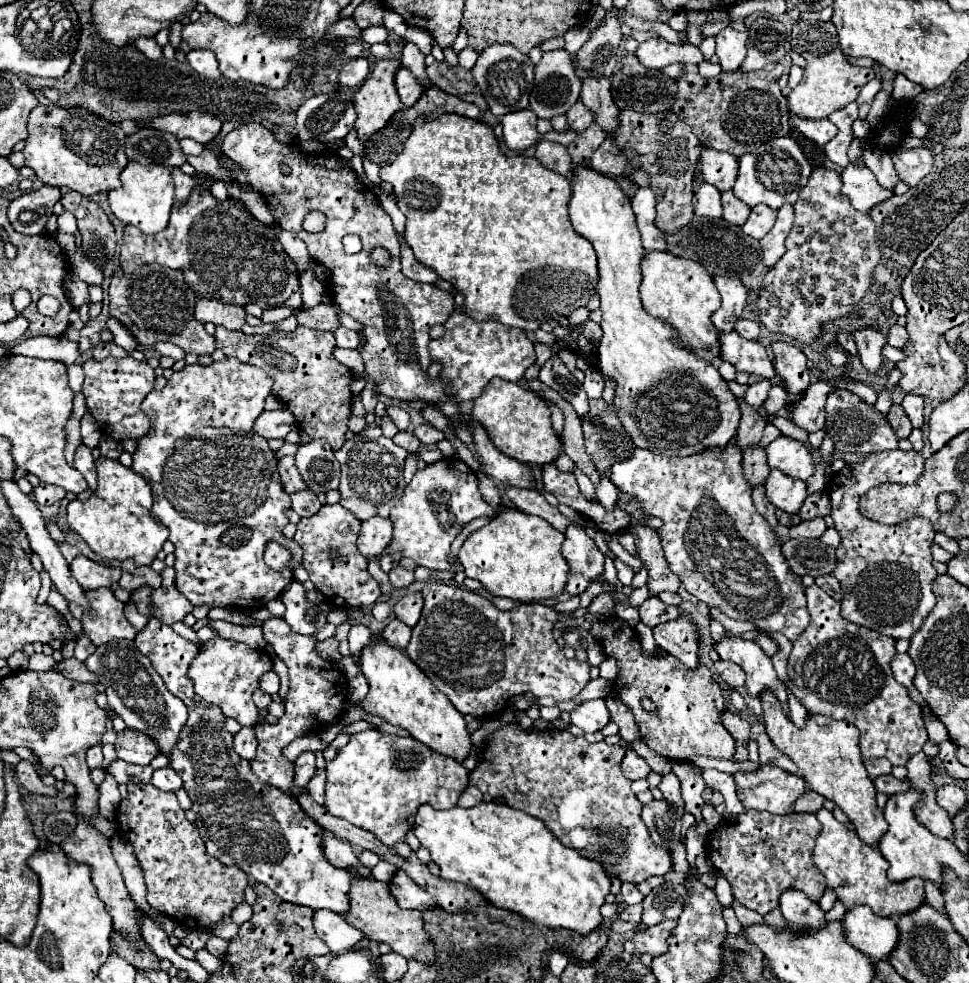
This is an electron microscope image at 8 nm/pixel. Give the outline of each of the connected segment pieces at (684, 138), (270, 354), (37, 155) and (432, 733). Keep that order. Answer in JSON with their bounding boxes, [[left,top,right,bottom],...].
[[614,110,700,234],[214,326,354,450],[24,104,126,196],[360,638,472,764]]

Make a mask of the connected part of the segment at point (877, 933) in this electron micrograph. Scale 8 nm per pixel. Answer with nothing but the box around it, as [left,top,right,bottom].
[842,906,898,960]

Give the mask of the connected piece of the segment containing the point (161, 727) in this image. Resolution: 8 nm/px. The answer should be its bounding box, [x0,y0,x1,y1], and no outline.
[86,640,188,754]

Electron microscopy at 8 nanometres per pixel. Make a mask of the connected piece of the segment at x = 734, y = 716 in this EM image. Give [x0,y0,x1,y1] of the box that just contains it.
[722,710,750,762]

